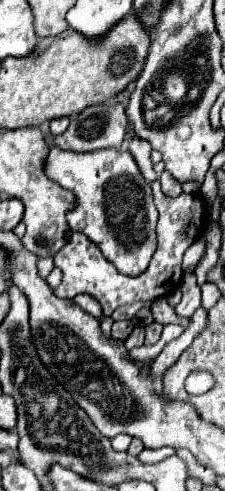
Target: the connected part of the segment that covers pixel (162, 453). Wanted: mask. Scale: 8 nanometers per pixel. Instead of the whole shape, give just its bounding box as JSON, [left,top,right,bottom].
[137,447,175,464]

